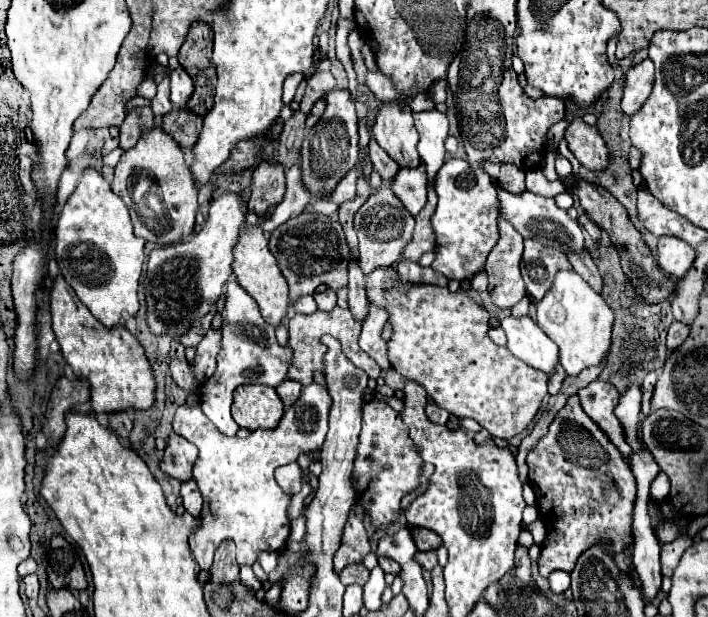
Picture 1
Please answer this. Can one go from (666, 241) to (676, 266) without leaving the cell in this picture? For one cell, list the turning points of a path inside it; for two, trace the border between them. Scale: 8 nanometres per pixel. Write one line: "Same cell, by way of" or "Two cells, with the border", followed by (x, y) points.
Same cell, by way of (674, 267)

